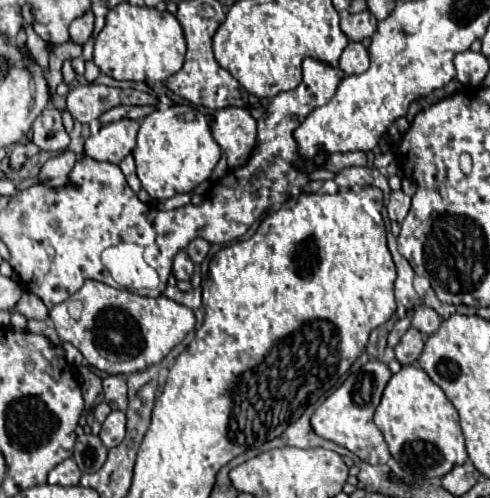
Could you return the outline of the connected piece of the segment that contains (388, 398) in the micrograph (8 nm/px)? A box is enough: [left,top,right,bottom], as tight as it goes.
[374,366,468,480]

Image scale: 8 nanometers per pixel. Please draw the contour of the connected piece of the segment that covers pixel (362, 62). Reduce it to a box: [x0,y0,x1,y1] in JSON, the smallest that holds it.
[340,42,370,74]

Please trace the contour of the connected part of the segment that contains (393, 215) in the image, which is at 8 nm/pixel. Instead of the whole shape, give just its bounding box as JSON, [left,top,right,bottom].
[388,190,410,224]

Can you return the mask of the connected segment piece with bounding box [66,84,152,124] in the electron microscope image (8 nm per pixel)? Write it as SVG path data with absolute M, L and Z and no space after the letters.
M84 84L68 92L68 112L74 120L80 122L96 122L100 114L106 110L128 104L128 106L144 106L152 104L152 96L140 92L136 88L112 88L104 84Z

